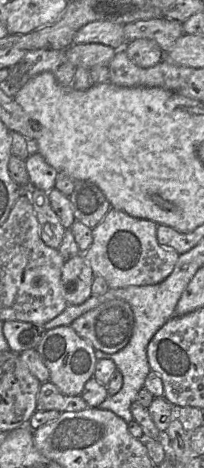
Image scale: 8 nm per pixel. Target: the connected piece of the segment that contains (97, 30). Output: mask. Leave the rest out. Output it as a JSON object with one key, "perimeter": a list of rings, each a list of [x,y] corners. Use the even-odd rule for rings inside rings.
{"perimeter":[[[94,21],[80,28],[73,38],[73,44],[99,43],[121,49],[126,43],[124,25],[110,21]]]}

